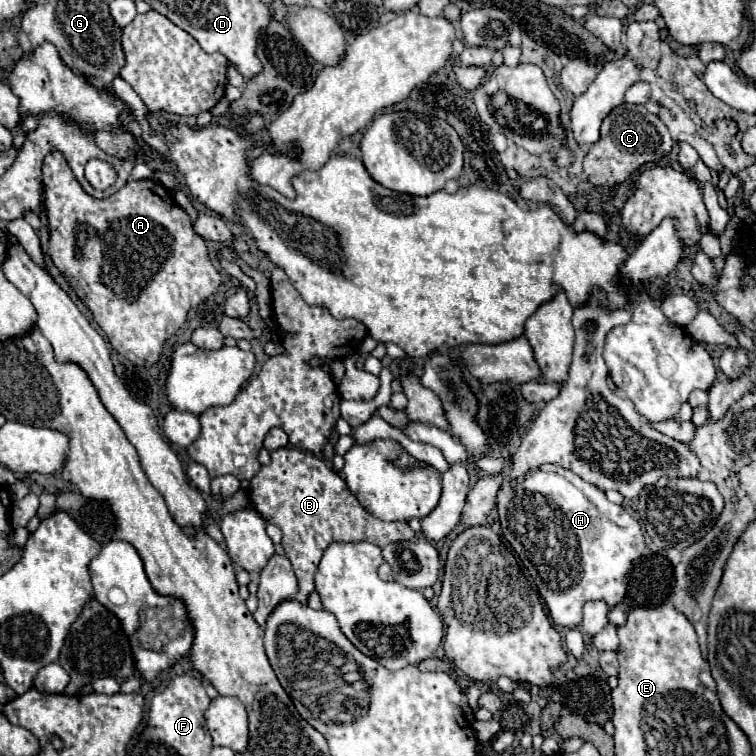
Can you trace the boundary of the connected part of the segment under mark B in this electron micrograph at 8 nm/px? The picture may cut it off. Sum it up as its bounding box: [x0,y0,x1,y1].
[248,447,414,603]

